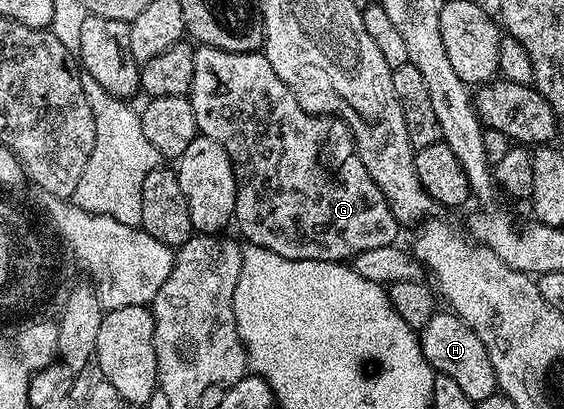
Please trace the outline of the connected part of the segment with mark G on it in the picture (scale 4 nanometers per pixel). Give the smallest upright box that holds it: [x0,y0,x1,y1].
[190,47,402,262]

